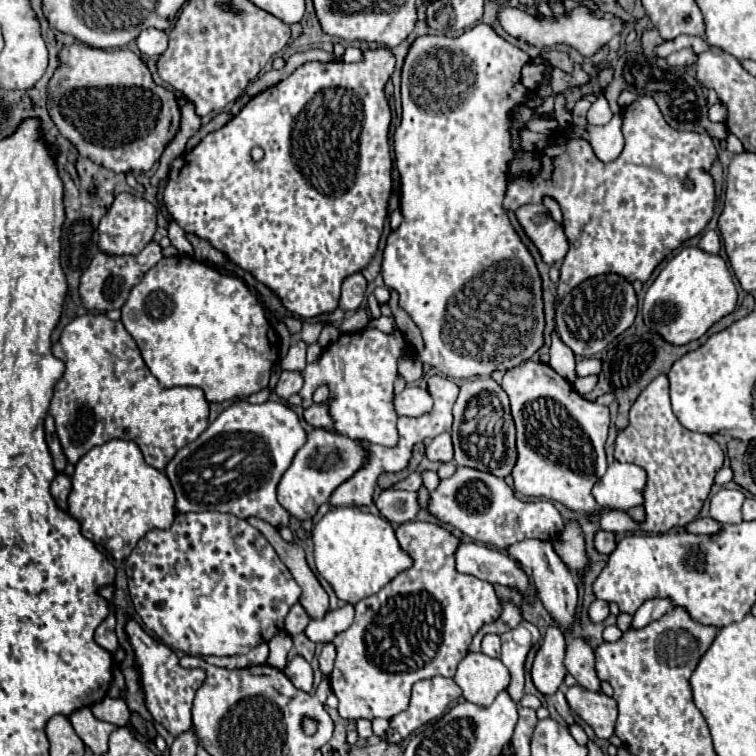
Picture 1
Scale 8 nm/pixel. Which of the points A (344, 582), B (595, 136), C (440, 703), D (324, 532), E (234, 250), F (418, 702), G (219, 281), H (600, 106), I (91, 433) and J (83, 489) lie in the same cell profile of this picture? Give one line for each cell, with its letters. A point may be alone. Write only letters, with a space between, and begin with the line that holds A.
A D
B
C F
E
G
H
I
J

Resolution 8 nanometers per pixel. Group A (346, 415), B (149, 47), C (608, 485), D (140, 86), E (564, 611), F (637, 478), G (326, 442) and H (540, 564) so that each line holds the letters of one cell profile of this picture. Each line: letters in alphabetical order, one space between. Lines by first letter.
A
B
C F
D
E H
G

